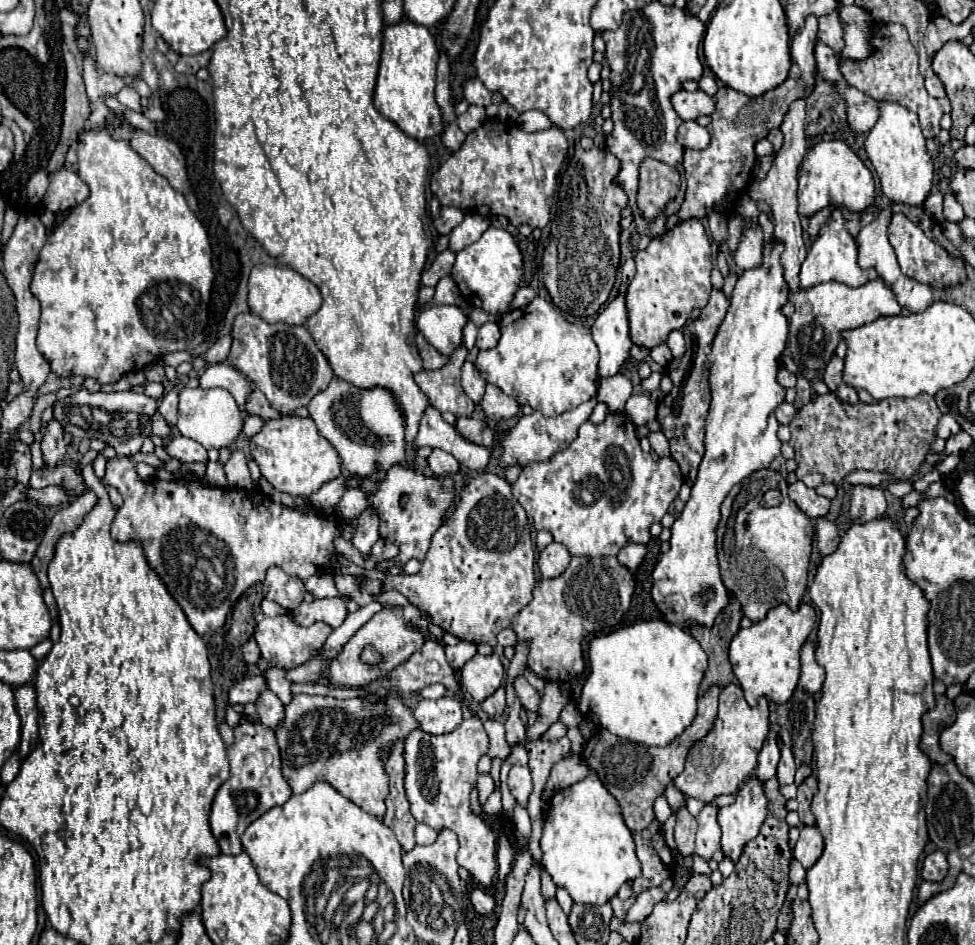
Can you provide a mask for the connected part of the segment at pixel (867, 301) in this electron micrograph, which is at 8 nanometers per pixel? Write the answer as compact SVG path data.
M881 279L869 281L857 289L843 283L821 283L809 291L801 289L799 293L789 293L789 301L795 305L795 313L789 323L789 351L793 361L805 369L821 371L835 353L841 333L849 329L863 327L883 315L899 315L901 307L895 301L895 295Z

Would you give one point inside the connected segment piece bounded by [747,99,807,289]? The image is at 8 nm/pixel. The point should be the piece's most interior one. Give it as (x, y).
(779, 189)

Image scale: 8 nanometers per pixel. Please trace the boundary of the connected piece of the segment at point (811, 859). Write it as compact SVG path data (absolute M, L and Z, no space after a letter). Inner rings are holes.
M801 827L801 835L795 843L793 849L793 857L805 867L811 869L811 865L815 865L815 861L821 857L823 853L823 837L819 833L817 827Z

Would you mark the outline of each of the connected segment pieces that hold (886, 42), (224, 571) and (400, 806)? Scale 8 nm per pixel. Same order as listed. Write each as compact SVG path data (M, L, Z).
M887 23L887 25L875 25L873 27L875 37L871 39L871 47L873 53L867 59L855 61L855 59L843 59L841 61L841 73L843 77L855 85L859 91L875 97L875 99L891 99L891 101L899 101L901 105L905 105L907 109L915 111L919 115L921 121L921 129L925 137L937 137L939 133L939 121L945 113L951 111L949 107L949 99L935 99L929 97L929 93L925 91L923 85L923 75L917 69L917 51L909 41L907 29L901 23Z
M113 457L107 461L105 475L101 477L103 485L115 487L125 499L123 507L115 515L111 533L117 541L141 541L145 545L145 557L149 565L165 581L169 593L185 611L191 627L199 635L207 635L223 627L235 601L241 597L241 591L247 591L251 585L261 583L269 567L281 567L285 573L307 581L311 575L321 573L329 559L335 555L335 539L343 535L341 523L335 517L325 517L321 511L285 507L271 501L261 491L239 491L227 487L211 487L201 481L179 483L175 479L149 479L143 481L135 469L133 457Z
M399 741L385 763L389 775L389 797L387 797L387 815L383 823L395 831L401 847L407 851L415 845L415 817L411 817L405 789L403 789L403 741Z

